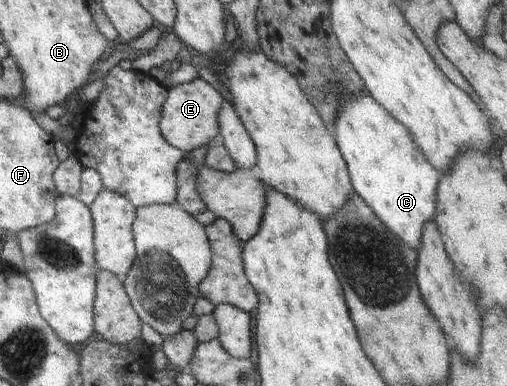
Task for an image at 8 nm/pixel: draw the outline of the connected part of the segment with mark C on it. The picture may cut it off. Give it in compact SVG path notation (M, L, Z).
M360 93L358 97L348 97L348 101L342 103L338 113L340 115L336 116L331 129L346 159L354 191L373 209L384 225L392 230L392 234L396 234L407 246L418 251L418 246L422 243L424 224L432 220L435 215L435 193L442 179L440 173L413 140L409 129L390 115L380 103L376 103L368 93Z

